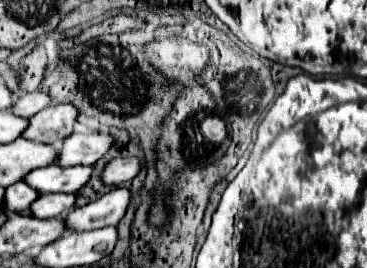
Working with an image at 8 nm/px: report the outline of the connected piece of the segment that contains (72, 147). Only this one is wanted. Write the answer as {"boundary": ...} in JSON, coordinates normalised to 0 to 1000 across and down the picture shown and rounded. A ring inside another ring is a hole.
{"boundary":[[[199,493],[172,522],[172,545],[161,560],[161,619],[248,619],[259,612],[302,545],[302,507],[286,493],[253,493],[253,500],[210,500]]]}

